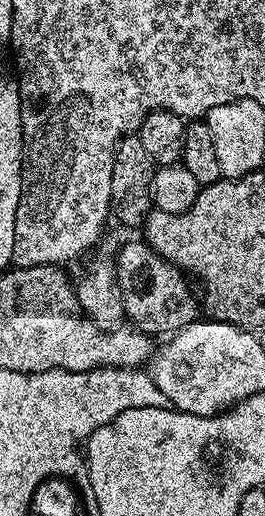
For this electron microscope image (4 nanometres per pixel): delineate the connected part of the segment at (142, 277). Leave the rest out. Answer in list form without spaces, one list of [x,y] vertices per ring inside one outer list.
[[[138,240],[127,243],[118,252],[117,258],[115,257],[115,269],[117,283],[121,289],[121,299],[125,305],[126,319],[136,329],[150,336],[158,336],[157,334],[169,336],[182,326],[190,326],[198,321],[199,302],[194,291],[193,294],[189,291],[189,282],[185,279],[188,277],[173,263],[159,257],[148,242]]]

